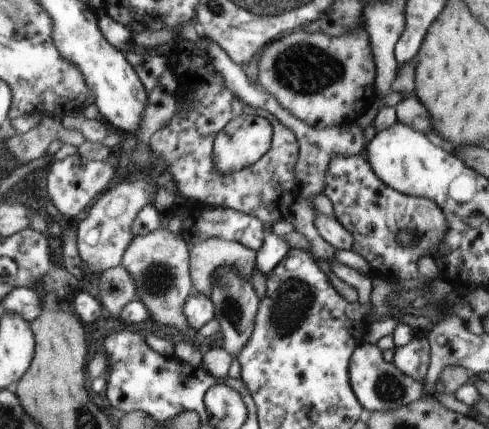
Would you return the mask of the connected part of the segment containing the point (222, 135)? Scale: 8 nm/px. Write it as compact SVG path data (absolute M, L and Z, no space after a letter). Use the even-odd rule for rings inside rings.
M239 115L227 121L212 142L211 162L220 173L239 172L255 164L269 150L272 140L272 125L257 115Z

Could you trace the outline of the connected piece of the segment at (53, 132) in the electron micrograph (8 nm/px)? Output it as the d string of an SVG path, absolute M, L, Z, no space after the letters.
M45 113L37 126L33 126L27 132L8 138L4 146L13 156L15 164L22 165L44 156L47 146L54 139L77 148L85 141L79 132L62 127L61 116L49 117Z

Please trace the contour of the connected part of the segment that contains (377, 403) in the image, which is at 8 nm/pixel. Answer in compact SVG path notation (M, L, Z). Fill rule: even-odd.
M365 341L352 352L348 366L348 380L351 382L352 390L367 413L397 410L425 396L422 382L405 376L393 363L385 362L381 353L382 351L377 348L376 344L369 344Z

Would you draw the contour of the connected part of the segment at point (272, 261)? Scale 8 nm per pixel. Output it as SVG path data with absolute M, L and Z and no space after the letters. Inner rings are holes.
M266 228L261 246L255 251L253 270L267 276L289 253L290 247L285 238L271 233Z

